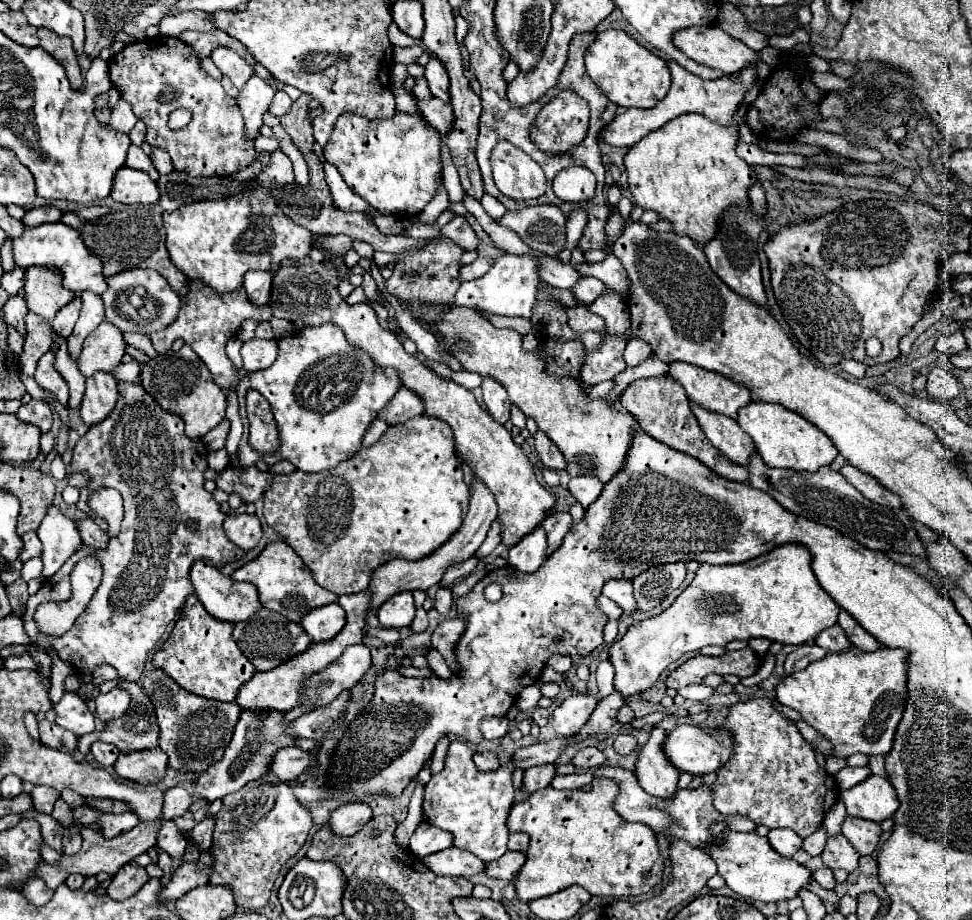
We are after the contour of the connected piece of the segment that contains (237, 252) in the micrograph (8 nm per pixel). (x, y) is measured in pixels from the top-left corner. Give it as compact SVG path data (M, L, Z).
M280 148L270 152L270 164L264 166L252 178L252 182L256 186L246 192L186 204L170 214L162 214L166 228L166 248L174 266L188 278L202 278L220 294L240 288L248 270L276 272L282 260L302 260L312 250L312 232L286 216L270 196L276 186L294 184L290 158Z

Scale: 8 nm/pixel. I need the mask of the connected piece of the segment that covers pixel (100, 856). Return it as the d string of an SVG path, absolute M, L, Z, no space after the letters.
M140 822L140 824L134 826L132 830L122 832L122 834L118 834L118 836L114 836L112 840L106 840L102 834L98 834L98 832L92 830L92 828L86 828L86 830L82 830L84 844L82 844L82 850L80 850L78 854L74 854L74 856L64 854L56 864L40 862L40 866L36 868L36 876L42 878L42 880L48 884L48 888L52 888L53 891L68 878L68 874L96 876L96 874L100 874L100 872L106 872L106 874L114 876L122 864L130 862L132 858L144 854L148 848L156 846L156 830L158 830L158 826L160 826L158 822L154 822L154 824L150 824L150 822L148 822L148 824L142 824L142 822Z

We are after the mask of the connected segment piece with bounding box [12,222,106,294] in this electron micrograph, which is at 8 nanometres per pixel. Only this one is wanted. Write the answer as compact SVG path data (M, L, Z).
M62 222L56 224L40 224L40 226L24 226L24 234L18 238L12 238L12 254L14 262L20 268L28 266L48 266L62 272L62 286L74 292L90 290L94 294L102 294L106 290L106 280L102 276L102 262L82 246L82 238L78 238L78 232Z

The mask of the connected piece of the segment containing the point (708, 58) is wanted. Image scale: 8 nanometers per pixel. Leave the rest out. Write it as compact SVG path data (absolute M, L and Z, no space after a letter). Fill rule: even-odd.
M694 26L694 28L684 28L684 30L676 30L674 36L672 36L672 44L682 52L686 54L688 58L692 58L694 62L698 64L704 64L704 66L710 66L710 68L716 68L720 72L726 72L726 74L734 74L738 70L742 70L748 62L752 60L766 60L766 63L770 67L774 67L778 62L779 51L771 46L766 46L760 52L754 52L750 50L744 42L728 36L724 30L720 30L718 26Z

